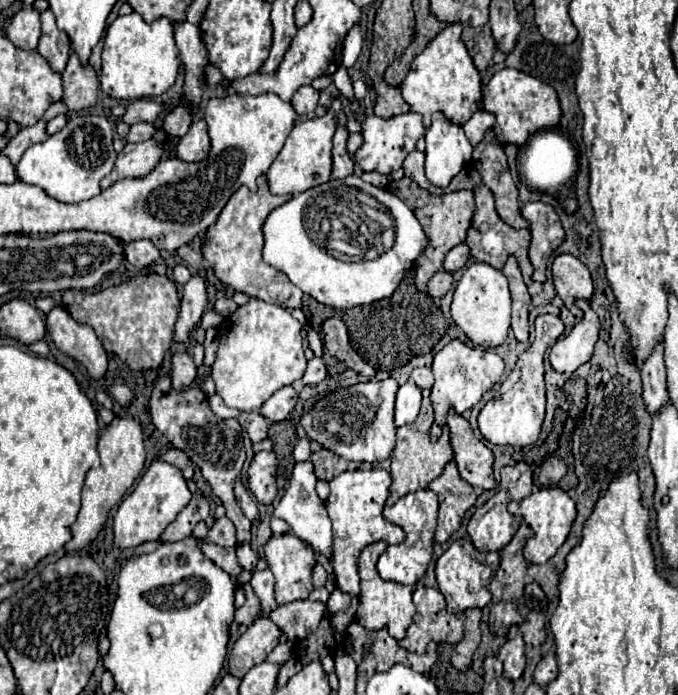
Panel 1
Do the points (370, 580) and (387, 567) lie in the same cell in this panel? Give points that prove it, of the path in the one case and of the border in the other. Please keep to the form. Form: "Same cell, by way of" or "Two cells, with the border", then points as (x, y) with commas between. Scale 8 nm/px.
Two cells, with the border (389, 546), (378, 559), (376, 567), (379, 576), (381, 576), (383, 580), (395, 581), (399, 584), (415, 586)

